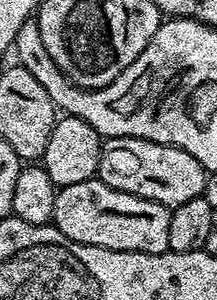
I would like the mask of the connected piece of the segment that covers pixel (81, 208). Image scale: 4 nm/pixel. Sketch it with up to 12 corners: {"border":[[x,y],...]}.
{"border":[[96,177],[56,190],[81,245],[161,253],[170,207]]}

